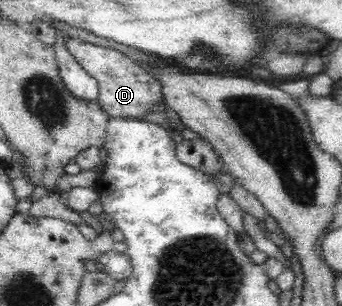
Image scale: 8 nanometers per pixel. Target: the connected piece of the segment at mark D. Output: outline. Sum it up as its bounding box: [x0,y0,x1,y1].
[64,37,163,119]

